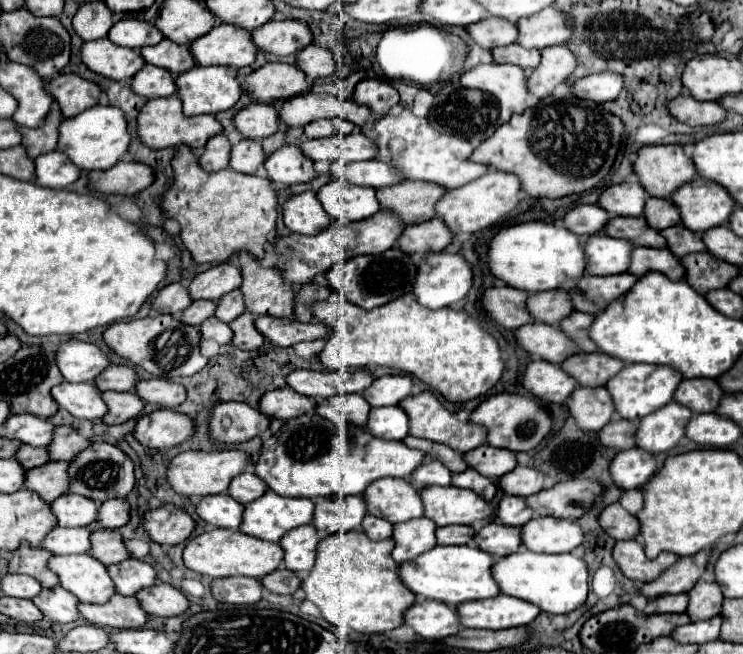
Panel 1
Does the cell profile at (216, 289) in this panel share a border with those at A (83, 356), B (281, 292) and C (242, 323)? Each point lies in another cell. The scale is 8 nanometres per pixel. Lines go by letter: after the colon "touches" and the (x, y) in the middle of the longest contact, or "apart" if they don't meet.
A: apart
B: touches (239, 274)
C: apart

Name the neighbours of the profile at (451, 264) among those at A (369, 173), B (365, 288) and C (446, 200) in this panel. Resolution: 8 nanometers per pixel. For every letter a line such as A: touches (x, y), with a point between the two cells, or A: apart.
A: apart
B: touches (414, 277)
C: apart

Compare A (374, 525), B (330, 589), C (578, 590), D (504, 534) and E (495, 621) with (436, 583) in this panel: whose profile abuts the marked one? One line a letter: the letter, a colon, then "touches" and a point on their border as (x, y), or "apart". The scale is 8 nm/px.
A: apart
B: touches (404, 584)
C: touches (493, 577)
D: touches (483, 550)
E: touches (477, 600)

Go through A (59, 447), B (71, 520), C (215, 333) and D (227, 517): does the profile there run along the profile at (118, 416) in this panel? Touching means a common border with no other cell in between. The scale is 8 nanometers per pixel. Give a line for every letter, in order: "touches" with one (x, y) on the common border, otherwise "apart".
A: apart
B: apart
C: apart
D: apart

